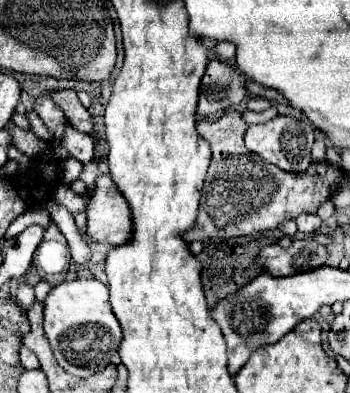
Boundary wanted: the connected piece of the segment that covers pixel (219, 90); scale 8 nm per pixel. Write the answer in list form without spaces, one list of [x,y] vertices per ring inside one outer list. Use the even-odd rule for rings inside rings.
[[[214,57],[200,83],[198,115],[206,117],[232,105],[240,105],[248,97],[246,81],[248,79],[236,67],[230,67]]]

